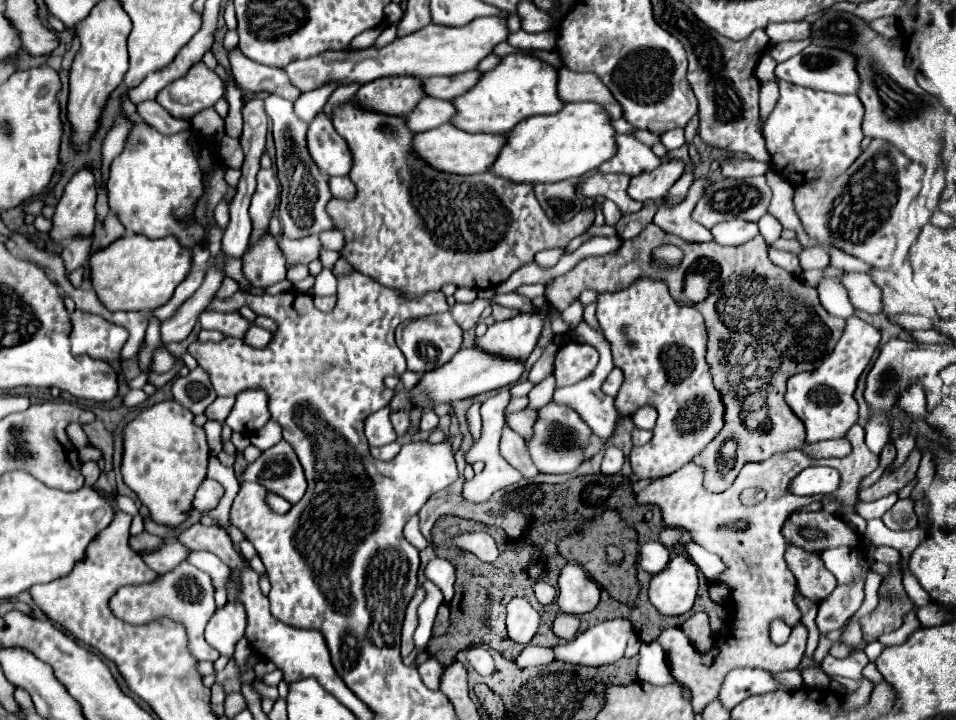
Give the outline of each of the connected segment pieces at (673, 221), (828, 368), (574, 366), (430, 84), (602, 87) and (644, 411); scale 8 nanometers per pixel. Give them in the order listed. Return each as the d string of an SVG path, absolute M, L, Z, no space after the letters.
M700 178L696 180L690 190L688 190L688 196L682 204L674 206L672 210L668 208L660 208L658 214L654 216L654 224L660 226L664 232L670 232L686 242L710 242L712 240L712 234L708 228L696 224L690 214L692 214L692 208L696 206L696 202L700 200L700 196L704 194L704 188L708 186L708 180L706 178Z
M850 316L846 320L844 334L828 356L828 360L818 370L802 372L788 380L786 402L790 402L794 414L804 422L806 442L812 444L828 438L844 438L846 432L858 422L858 404L854 400L854 390L860 374L870 364L878 342L880 332L874 326L866 324L856 316Z
M568 342L558 350L556 356L556 386L570 386L590 376L598 364L598 352L590 344Z
M472 70L458 76L434 76L424 80L424 90L428 96L442 98L442 100L454 100L462 94L466 94L478 80L482 78L482 72Z
M562 66L558 92L564 102L598 102L610 112L614 120L622 118L622 106L618 100L614 100L606 84L602 84L602 80L590 72L574 72Z
M644 406L644 408L640 408L640 410L634 412L632 420L634 420L634 424L636 424L638 428L652 430L654 424L656 424L656 416L658 416L658 414L656 414L656 410L654 410L652 406Z

